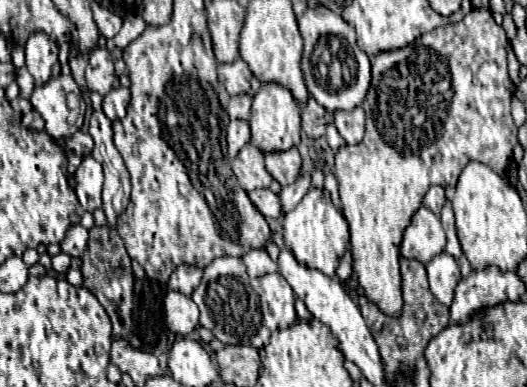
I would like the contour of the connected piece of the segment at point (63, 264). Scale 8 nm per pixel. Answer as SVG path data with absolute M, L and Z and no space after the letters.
M63 252L52 257L52 268L58 273L66 273L70 268L71 257Z

